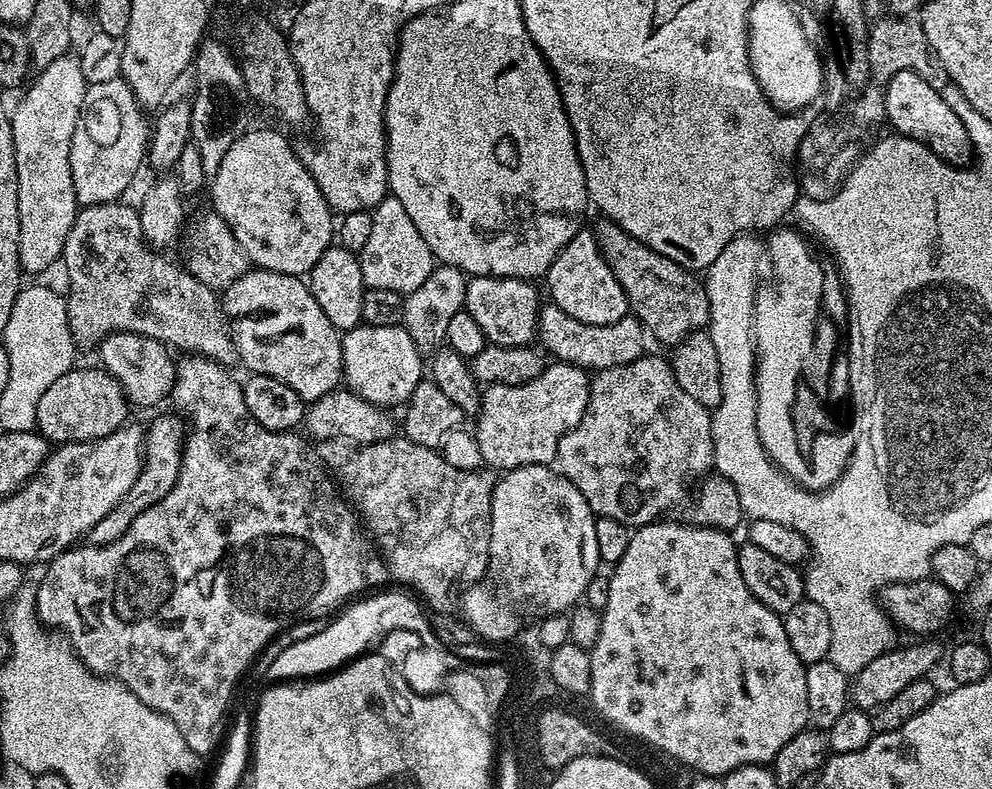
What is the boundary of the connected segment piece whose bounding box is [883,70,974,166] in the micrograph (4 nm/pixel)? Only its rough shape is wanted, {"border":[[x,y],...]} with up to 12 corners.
{"border":[[914,70],[884,89],[891,131],[968,166],[970,134],[943,91]]}

